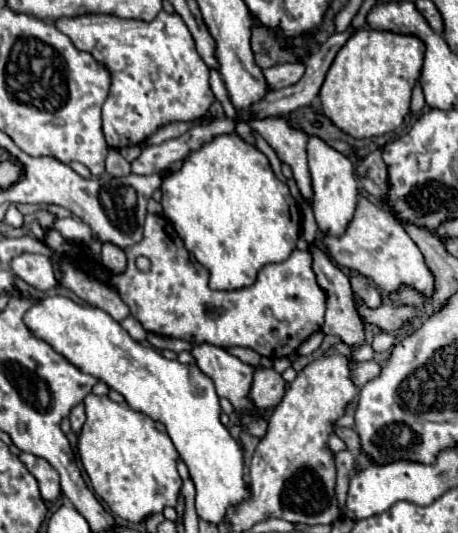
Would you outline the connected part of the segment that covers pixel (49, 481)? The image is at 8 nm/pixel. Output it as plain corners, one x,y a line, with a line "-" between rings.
22,453
20,459
22,459
22,463
30,469
30,473
38,479
42,499
44,499
44,501
56,501
56,499
62,495
58,471
56,471
46,459
36,457
36,455
32,455
32,453

